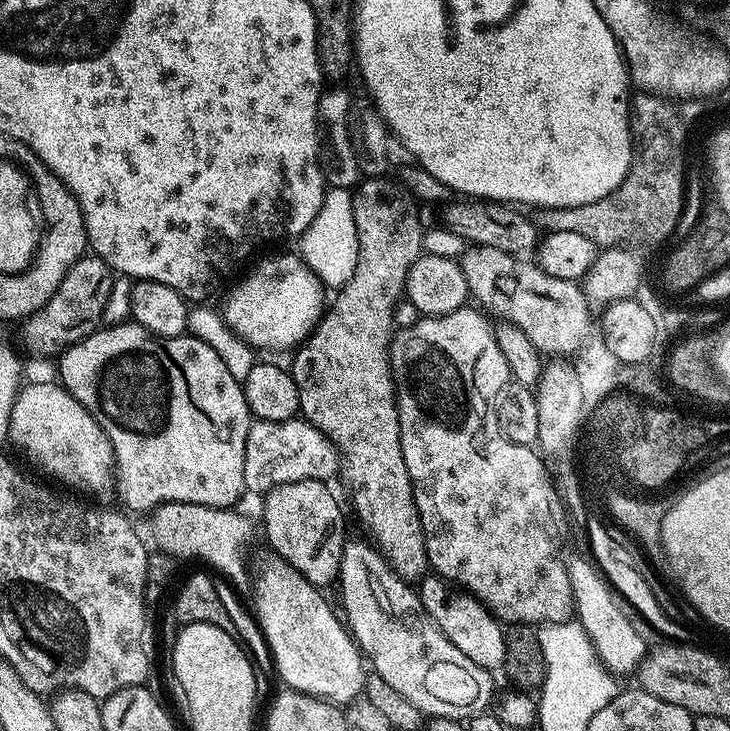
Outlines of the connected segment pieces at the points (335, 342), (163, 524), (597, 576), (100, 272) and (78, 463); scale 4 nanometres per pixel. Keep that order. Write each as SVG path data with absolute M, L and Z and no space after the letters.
M368 178L355 189L352 205L360 243L358 266L354 266L354 274L350 274L343 288L335 293L336 301L333 304L331 301L320 323L295 353L296 361L290 365L290 373L300 391L303 419L317 428L340 455L338 480L344 483L352 499L352 508L361 526L368 531L367 539L401 580L419 582L429 571L426 537L414 502L406 458L402 458L396 388L388 367L388 346L394 335L393 308L404 292L410 266L422 255L424 232L416 213L417 201L399 183L391 182L388 178Z
M162 504L151 513L152 540L157 544L159 551L165 556L175 558L177 561L201 560L209 569L217 568L221 577L227 578L233 585L247 585L250 574L244 570L244 556L240 551L244 548L244 539L248 536L248 524L236 513L236 510L226 508L211 508L201 504Z
M595 563L568 564L568 577L572 582L572 594L574 599L574 612L578 622L584 628L584 632L592 639L600 659L609 671L617 677L623 678L627 672L637 671L641 657L646 651L646 643L640 637L640 632L628 621L626 613L620 609L621 601L612 585L604 578Z
M95 254L81 256L76 265L69 268L66 278L62 278L58 290L46 301L44 307L33 312L23 321L25 346L36 356L53 356L53 358L56 358L63 353L64 349L71 348L79 340L84 340L90 333L97 331L104 319L104 307L112 289L113 279L114 273L105 260L101 260Z
M25 383L21 387L10 414L8 438L11 447L25 452L34 467L61 480L66 487L73 488L68 489L73 493L85 497L100 496L111 490L112 480L114 484L116 454L110 438L104 433L103 423L87 412L59 383Z

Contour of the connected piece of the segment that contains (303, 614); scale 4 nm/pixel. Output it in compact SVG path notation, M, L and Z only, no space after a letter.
M267 554L260 560L260 565L256 568L256 574L254 570L254 575L250 580L250 589L252 588L252 600L256 603L256 608L254 607L254 615L256 617L256 622L260 626L261 632L264 634L264 640L268 643L268 651L272 654L272 663L274 665L274 672L277 677L280 676L285 680L287 687L294 692L305 692L307 696L318 696L326 700L331 700L333 704L337 706L347 705L347 700L352 700L361 695L364 691L364 679L365 673L360 672L360 660L362 664L362 653L355 640L352 639L352 633L347 627L342 623L341 617L335 616L332 613L332 608L328 605L328 600L323 596L321 589L317 585L311 584L309 580L306 579L302 574L298 574L298 570L294 570L294 566L290 566L286 561L275 554Z

